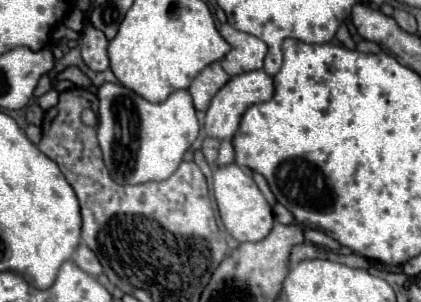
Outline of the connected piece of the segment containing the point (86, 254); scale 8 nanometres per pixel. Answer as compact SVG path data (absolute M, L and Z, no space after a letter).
M80 244L80 246L76 248L76 258L74 258L74 262L76 262L84 272L88 272L88 274L92 274L92 276L98 276L98 274L102 272L102 266L100 266L96 254L94 254L86 244Z

